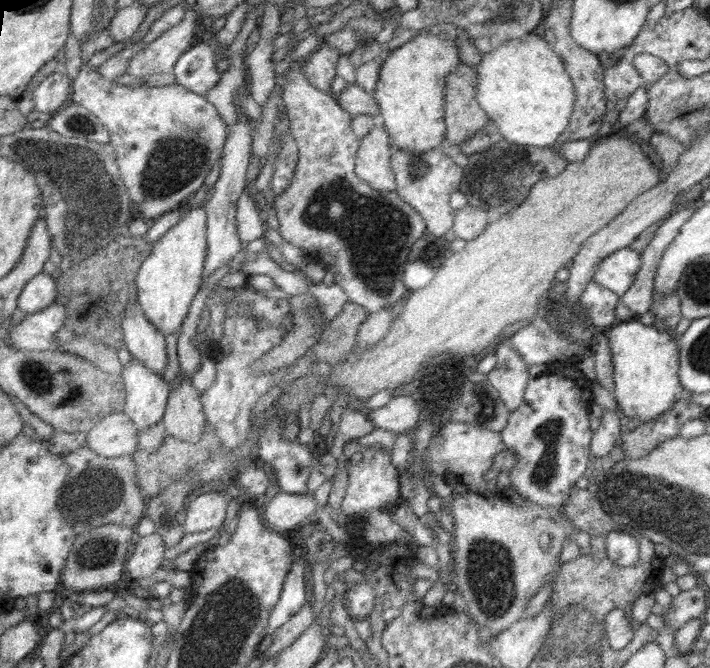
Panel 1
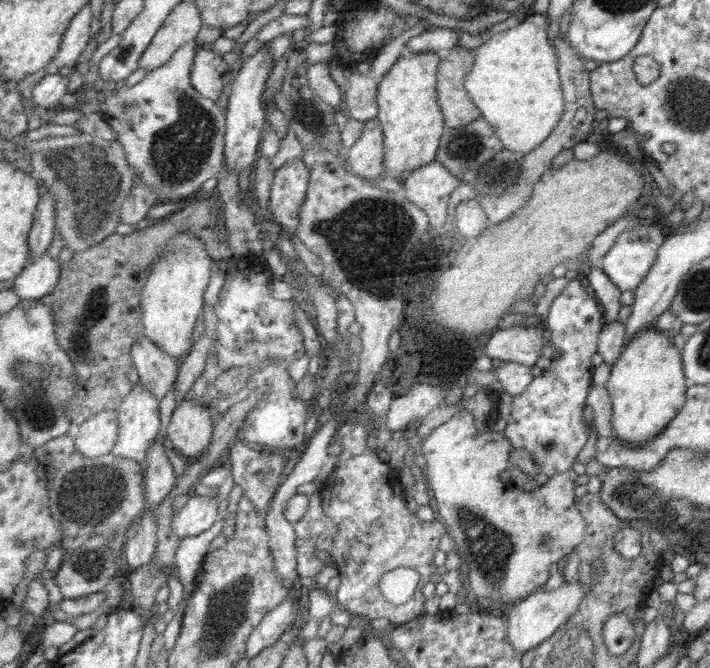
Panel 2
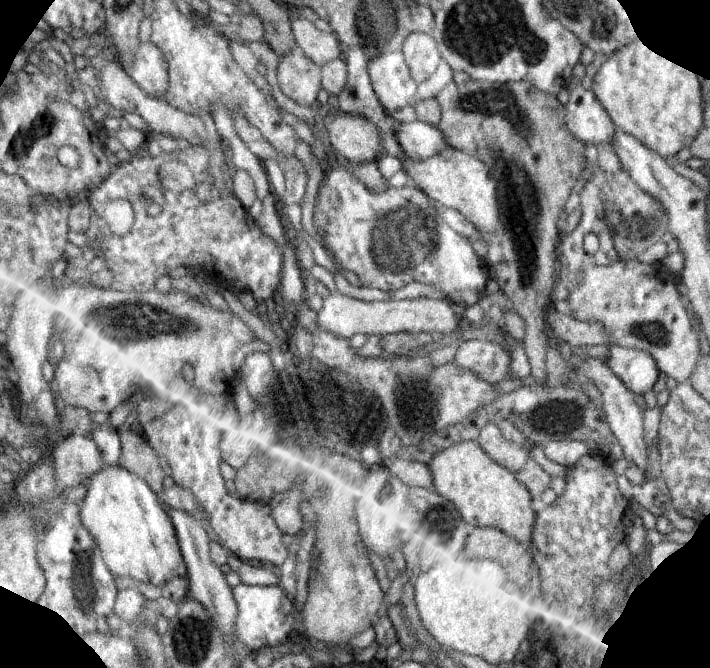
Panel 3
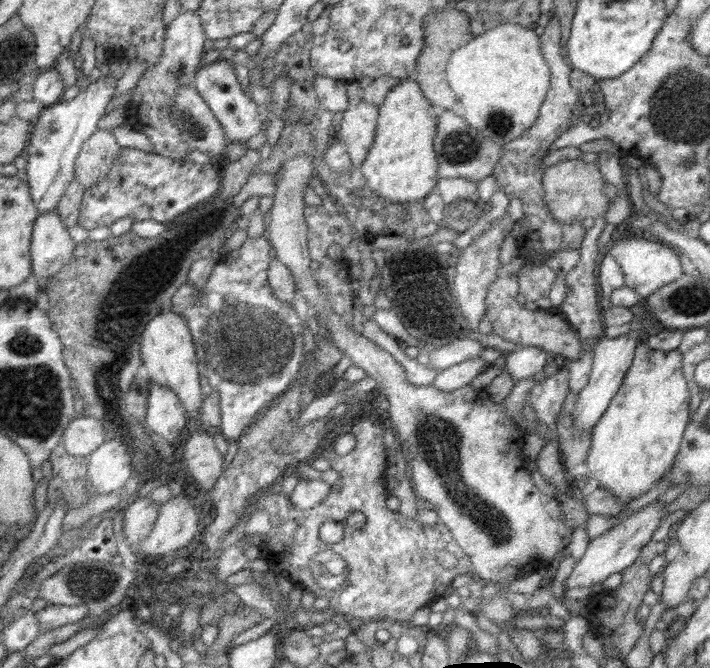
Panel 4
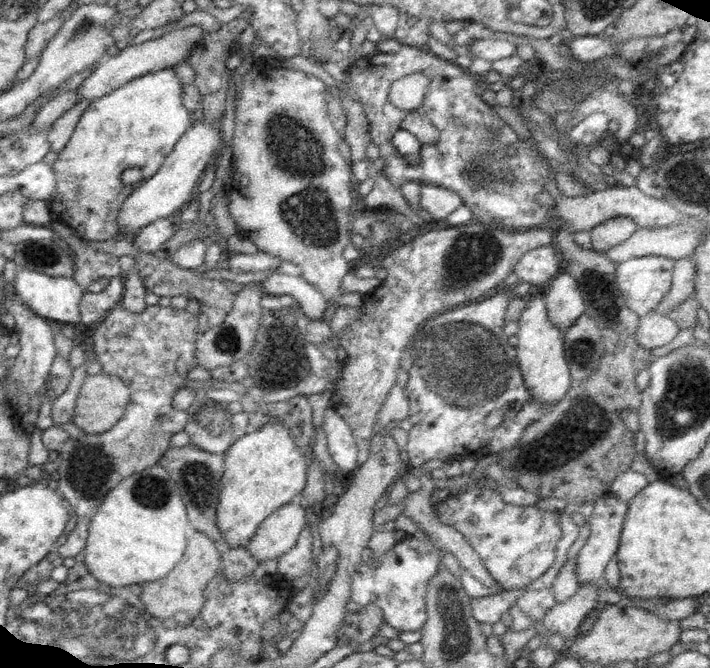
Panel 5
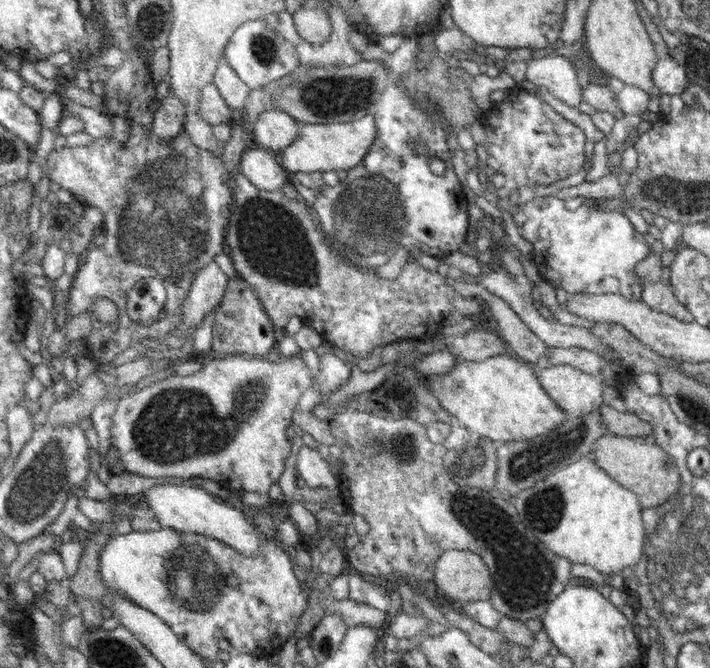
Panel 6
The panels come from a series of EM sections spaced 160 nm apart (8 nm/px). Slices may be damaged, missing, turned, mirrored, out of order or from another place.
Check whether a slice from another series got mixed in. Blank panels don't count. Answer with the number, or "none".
none

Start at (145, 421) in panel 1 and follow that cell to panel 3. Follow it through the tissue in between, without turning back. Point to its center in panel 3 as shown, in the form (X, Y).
(393, 88)

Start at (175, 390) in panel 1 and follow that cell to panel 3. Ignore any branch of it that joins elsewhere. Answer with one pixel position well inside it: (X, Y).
(356, 138)

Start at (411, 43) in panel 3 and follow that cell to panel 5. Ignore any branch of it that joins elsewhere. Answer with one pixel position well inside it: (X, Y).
(652, 329)

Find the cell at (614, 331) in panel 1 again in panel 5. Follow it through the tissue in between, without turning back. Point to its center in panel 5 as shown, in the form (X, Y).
(137, 125)

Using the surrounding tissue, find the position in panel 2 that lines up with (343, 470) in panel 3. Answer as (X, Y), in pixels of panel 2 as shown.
(468, 257)

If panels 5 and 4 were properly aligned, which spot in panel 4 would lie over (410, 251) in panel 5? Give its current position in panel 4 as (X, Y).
(330, 430)

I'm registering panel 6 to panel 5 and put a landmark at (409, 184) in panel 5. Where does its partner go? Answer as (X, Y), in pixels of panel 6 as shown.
(198, 303)

